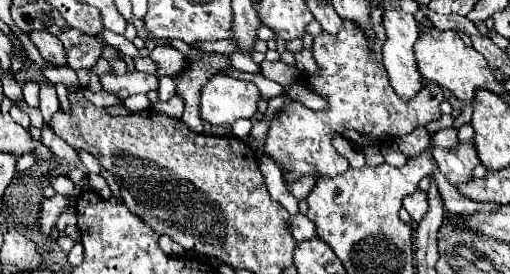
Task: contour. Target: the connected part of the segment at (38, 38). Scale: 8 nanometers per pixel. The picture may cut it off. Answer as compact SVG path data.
M44 31L42 33L30 33L30 39L38 47L42 59L52 63L54 67L64 67L66 65L64 47L60 45L60 41L56 41L56 37L52 37L52 33L44 33Z

